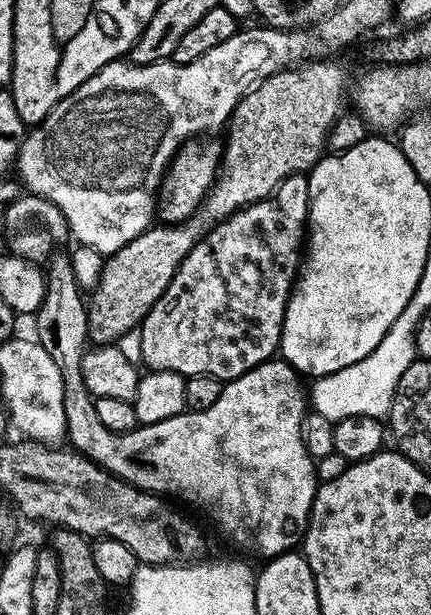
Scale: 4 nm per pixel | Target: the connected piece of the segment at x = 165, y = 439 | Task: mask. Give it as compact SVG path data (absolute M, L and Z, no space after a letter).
M58 254L49 256L50 268L47 266L44 271L46 292L35 319L38 343L44 345L44 350L52 356L52 361L56 361L56 369L60 369L64 377L64 417L69 446L141 491L191 503L196 510L203 511L232 542L263 555L263 560L269 561L295 550L306 534L310 510L320 486L316 460L310 456L302 440L302 423L308 414L308 391L305 386L302 388L303 376L285 359L271 357L251 371L229 380L223 386L220 398L208 405L208 409L187 409L181 415L168 417L168 421L144 423L132 431L116 433L100 422L94 404L95 396L84 385L82 357L88 350L90 334L86 320L88 303L74 276L71 256Z

